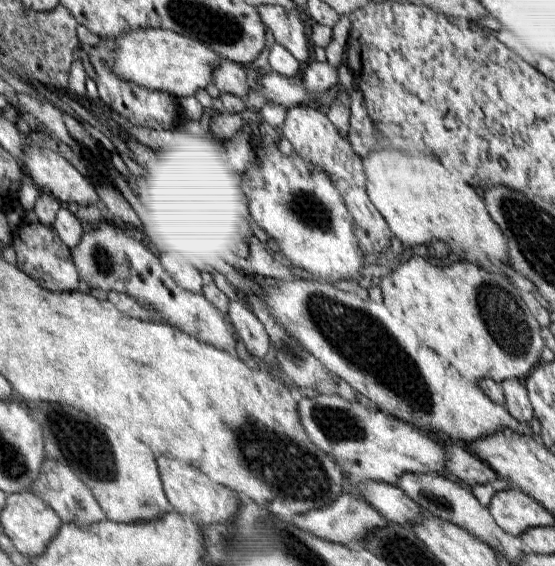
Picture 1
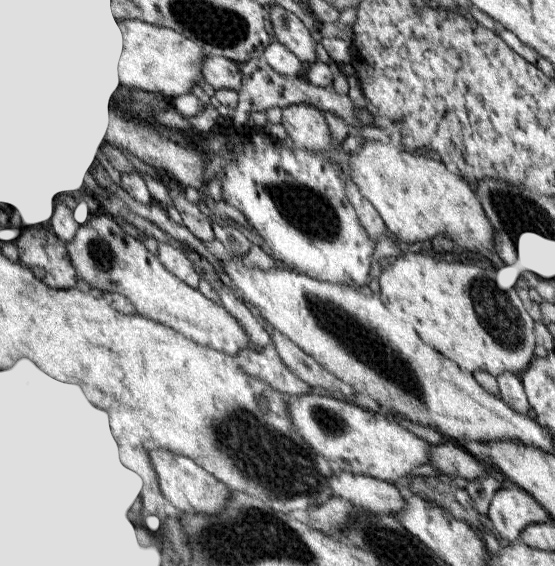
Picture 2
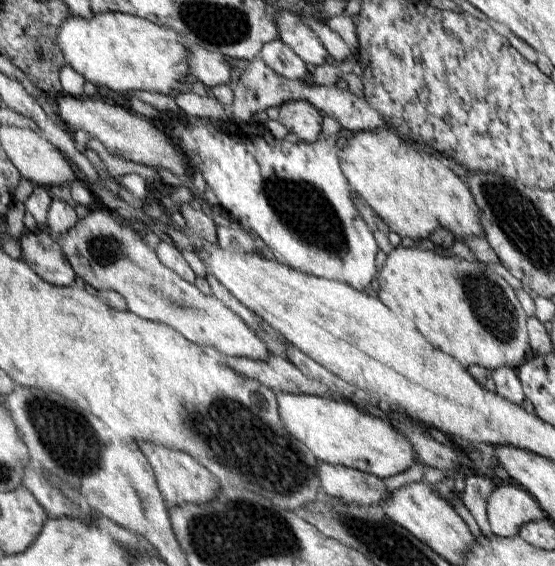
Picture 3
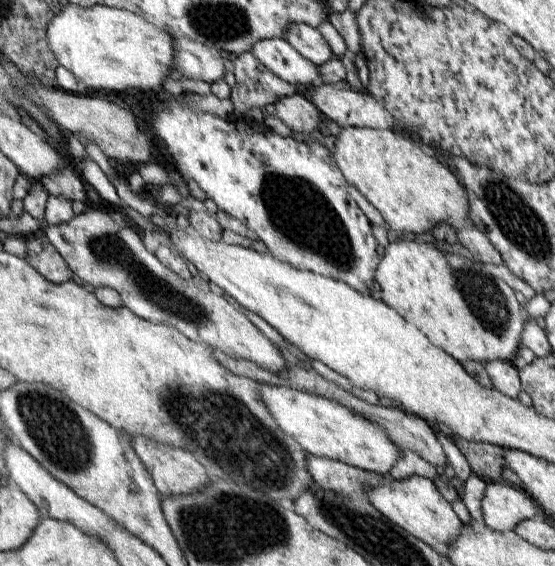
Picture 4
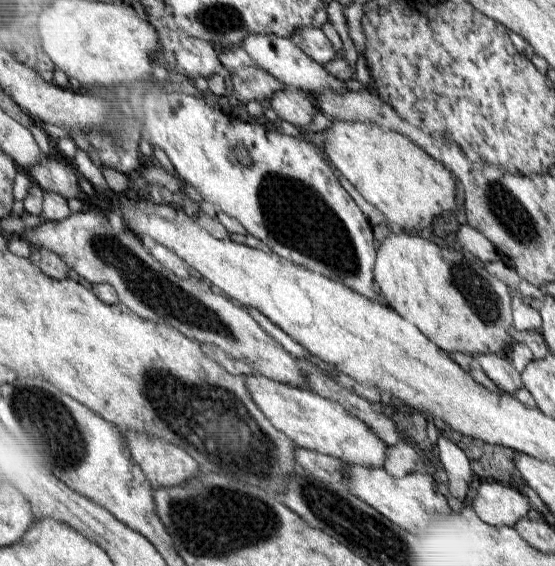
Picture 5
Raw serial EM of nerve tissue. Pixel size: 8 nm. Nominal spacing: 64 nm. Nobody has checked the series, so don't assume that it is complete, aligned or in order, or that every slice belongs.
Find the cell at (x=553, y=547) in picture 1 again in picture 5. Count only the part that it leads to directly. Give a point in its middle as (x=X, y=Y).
(x=541, y=537)

